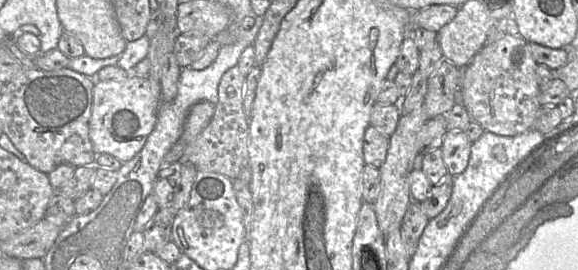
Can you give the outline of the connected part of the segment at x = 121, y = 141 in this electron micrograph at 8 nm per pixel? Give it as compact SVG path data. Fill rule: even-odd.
M131 76L124 81L95 80L89 121L89 137L97 155L107 153L125 163L144 146L153 131L160 105L147 77Z

